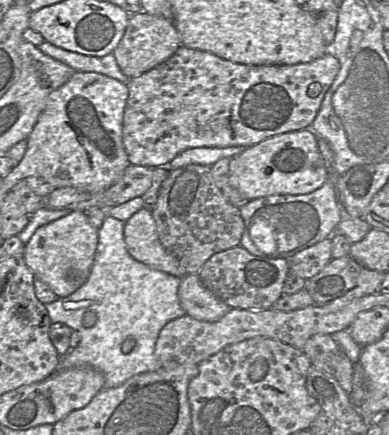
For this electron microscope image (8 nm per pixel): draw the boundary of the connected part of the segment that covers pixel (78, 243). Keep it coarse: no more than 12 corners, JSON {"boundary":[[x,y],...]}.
{"boundary":[[71,211],[34,232],[24,262],[58,298],[89,277],[98,230]]}

